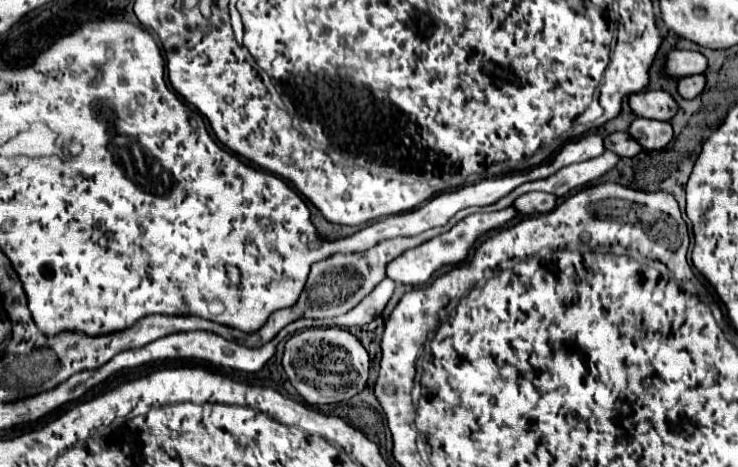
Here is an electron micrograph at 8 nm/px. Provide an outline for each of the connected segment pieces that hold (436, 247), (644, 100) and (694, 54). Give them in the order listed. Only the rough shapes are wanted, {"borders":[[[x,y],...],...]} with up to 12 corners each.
{"borders":[[[518,209],[476,213],[402,253],[386,275],[424,285],[460,265],[480,235],[510,223]],[[668,91],[630,97],[638,117],[672,119],[678,103]],[[672,51],[666,73],[686,77],[704,73],[700,51]]]}

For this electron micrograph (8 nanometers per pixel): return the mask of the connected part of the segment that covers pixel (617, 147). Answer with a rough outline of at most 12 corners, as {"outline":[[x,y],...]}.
{"outline":[[610,133],[604,145],[620,157],[636,157],[642,145],[628,133]]}

